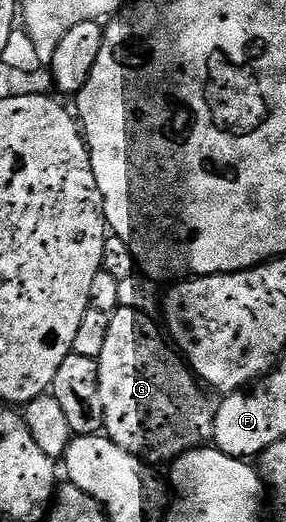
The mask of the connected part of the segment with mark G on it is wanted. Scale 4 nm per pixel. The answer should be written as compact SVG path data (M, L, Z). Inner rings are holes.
M118 307L111 313L109 335L98 358L101 406L105 406L103 426L110 440L135 456L160 456L170 461L176 456L182 456L184 452L206 445L214 437L215 414L213 404L203 397L204 389L195 373L169 343L160 325L155 325L151 319L148 313L138 312L136 308Z

